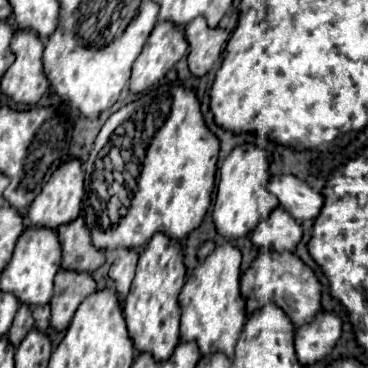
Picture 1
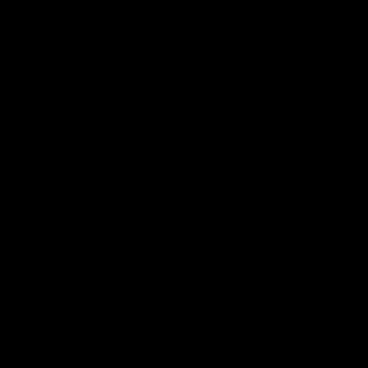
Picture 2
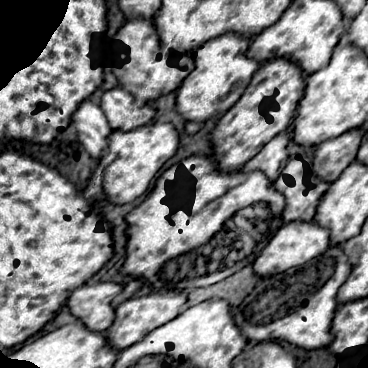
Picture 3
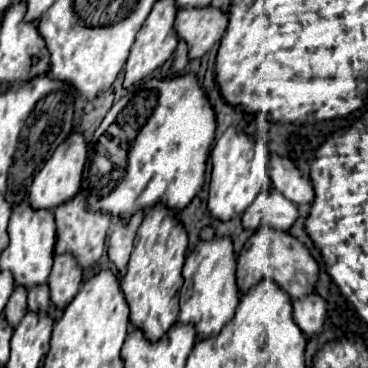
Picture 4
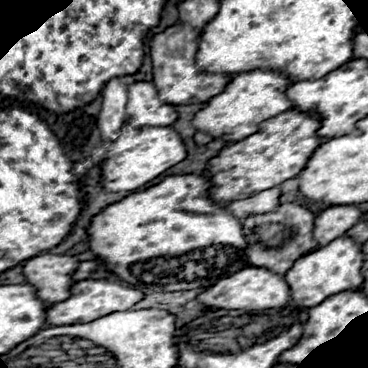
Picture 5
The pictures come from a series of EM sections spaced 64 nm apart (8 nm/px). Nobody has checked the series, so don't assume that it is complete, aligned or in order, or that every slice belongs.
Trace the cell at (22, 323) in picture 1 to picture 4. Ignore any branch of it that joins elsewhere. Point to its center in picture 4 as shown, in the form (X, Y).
(16, 310)

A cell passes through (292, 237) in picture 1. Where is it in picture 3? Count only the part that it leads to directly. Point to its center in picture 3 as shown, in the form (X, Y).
(124, 112)

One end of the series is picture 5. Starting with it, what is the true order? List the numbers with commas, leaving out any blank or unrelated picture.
5, 4, 3, 1

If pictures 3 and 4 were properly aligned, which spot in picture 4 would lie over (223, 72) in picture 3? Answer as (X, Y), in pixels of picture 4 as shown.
(206, 300)

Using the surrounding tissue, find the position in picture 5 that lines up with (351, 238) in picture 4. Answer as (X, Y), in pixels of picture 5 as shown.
(121, 20)

